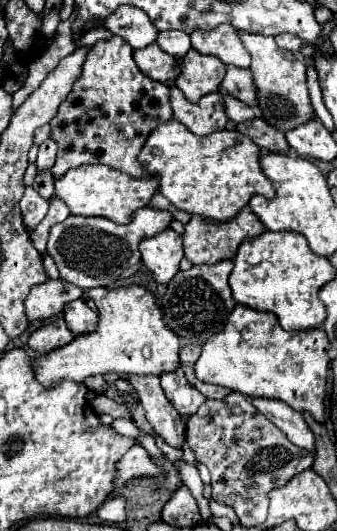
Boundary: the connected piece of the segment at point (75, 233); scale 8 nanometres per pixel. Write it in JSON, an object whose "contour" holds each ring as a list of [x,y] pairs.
{"contour":[[[141,208],[131,216],[129,224],[115,224],[107,218],[85,218],[85,216],[69,216],[61,224],[55,224],[49,230],[47,252],[55,260],[59,274],[63,280],[79,286],[79,288],[95,288],[95,286],[113,286],[117,280],[129,278],[139,270],[141,254],[139,242],[159,230],[169,228],[171,214],[167,210]]]}

